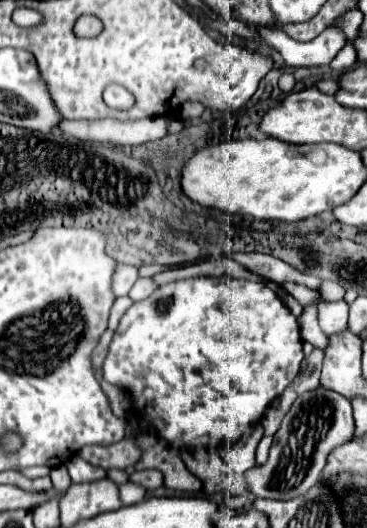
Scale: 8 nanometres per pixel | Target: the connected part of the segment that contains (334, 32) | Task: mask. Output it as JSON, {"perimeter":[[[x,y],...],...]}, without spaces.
{"perimeter":[[[247,24],[255,34],[259,34],[265,44],[281,52],[283,60],[291,68],[311,68],[311,66],[329,66],[335,54],[347,44],[345,34],[337,28],[327,28],[323,34],[309,42],[297,42],[289,38],[283,30],[269,30],[261,24]]]}

